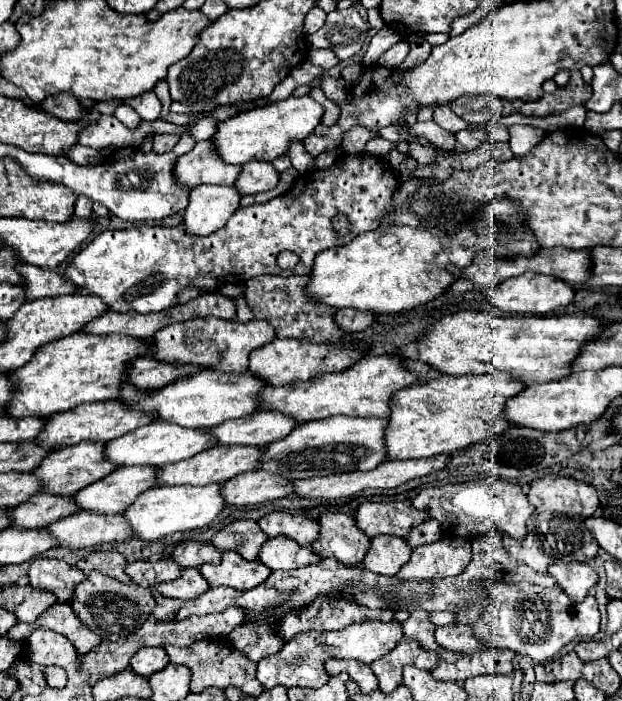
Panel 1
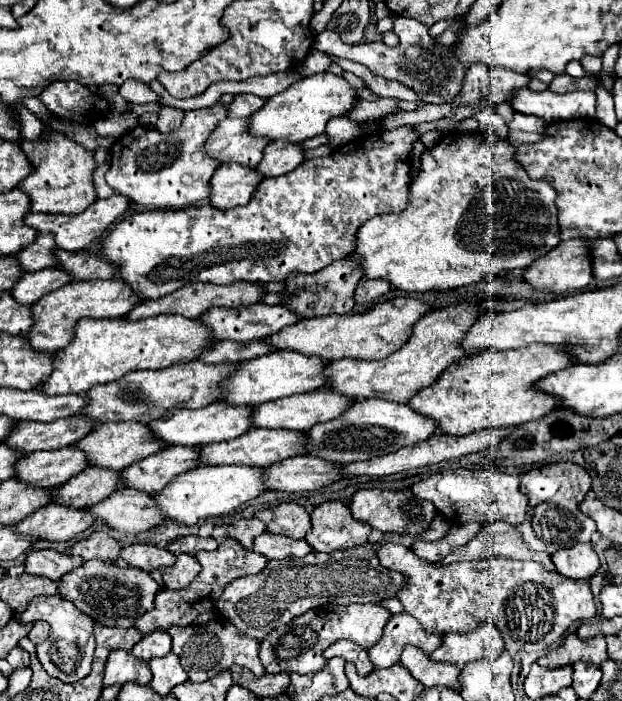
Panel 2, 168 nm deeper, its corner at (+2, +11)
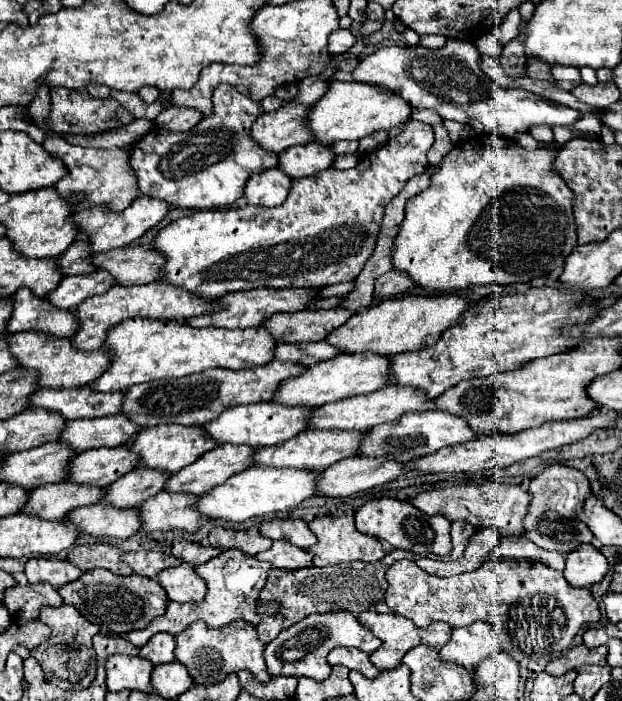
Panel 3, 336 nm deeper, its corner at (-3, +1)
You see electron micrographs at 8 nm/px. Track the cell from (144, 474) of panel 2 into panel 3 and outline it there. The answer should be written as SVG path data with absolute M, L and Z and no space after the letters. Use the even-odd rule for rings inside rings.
M218 446L208 450L196 462L170 474L164 490L200 496L210 488L226 482L232 474L252 466L248 462L248 454L252 454L252 450L240 450L236 446Z

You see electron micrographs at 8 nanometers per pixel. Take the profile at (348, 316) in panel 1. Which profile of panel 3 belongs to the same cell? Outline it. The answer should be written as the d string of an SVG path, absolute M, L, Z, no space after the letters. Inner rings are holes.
M390 270L388 274L382 274L376 284L374 284L374 298L384 300L384 298L396 298L402 296L408 288L412 286L412 280L396 270Z

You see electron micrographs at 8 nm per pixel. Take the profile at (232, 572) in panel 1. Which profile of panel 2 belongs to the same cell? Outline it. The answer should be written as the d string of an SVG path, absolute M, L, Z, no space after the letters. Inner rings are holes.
M225 538L219 548L215 552L197 552L195 558L199 560L199 564L203 566L201 574L183 590L175 590L175 592L159 592L157 598L155 598L155 608L151 612L145 612L135 628L143 634L149 634L157 628L163 628L163 630L169 630L171 624L177 624L177 626L187 626L191 624L197 616L201 616L203 612L213 612L215 610L215 604L219 602L219 596L223 594L223 588L231 582L231 580L237 580L241 576L249 576L249 574L259 574L265 564L267 564L267 558L263 558L261 554L253 552L253 550L245 550L235 538Z

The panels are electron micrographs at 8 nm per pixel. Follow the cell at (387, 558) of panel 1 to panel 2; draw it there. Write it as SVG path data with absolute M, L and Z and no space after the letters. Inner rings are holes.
M383 544L377 550L377 556L381 564L389 570L401 572L407 582L401 586L397 598L401 600L405 612L409 612L413 618L419 620L427 632L469 632L471 628L491 622L495 628L499 628L505 650L525 650L525 652L537 652L545 650L549 644L557 642L565 634L565 630L575 620L589 620L595 616L597 606L589 588L587 580L569 580L563 578L557 572L545 570L539 562L521 562L501 556L491 556L477 562L455 562L449 566L435 566L431 562L421 560L415 556L409 548L401 544Z

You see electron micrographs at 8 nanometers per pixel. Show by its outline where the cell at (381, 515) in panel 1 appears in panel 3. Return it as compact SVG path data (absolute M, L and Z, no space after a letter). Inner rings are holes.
M380 498L380 500L370 500L366 502L358 512L356 512L356 530L368 536L378 538L380 542L386 542L392 548L400 550L410 550L416 554L438 554L446 556L450 554L450 522L444 516L428 516L410 502L394 500L394 498Z

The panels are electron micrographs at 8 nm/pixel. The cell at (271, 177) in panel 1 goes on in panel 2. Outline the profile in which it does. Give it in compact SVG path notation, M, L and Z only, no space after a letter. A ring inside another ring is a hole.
M275 140L265 148L263 160L257 170L263 176L279 176L295 170L305 160L305 148L301 144L287 144L287 140Z

